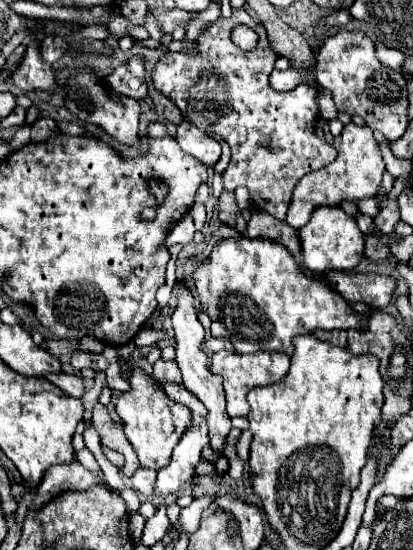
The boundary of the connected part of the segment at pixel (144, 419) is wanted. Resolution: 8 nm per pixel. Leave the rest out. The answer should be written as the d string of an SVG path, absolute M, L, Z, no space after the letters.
M133 369L129 383L131 383L131 391L115 399L117 415L121 417L125 435L133 445L141 467L159 471L169 465L173 447L179 443L183 433L193 425L191 411L189 407L177 405L171 399L167 399L165 391L161 391L161 387L151 377L147 377L141 369Z

